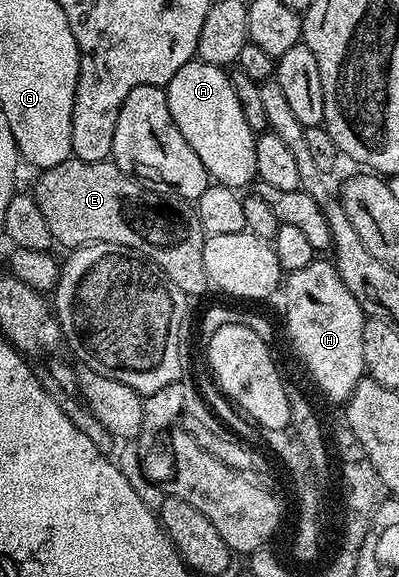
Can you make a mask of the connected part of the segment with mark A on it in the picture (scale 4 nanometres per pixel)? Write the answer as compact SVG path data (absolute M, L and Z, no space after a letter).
M197 57L174 73L172 80L166 84L166 90L170 117L174 117L178 133L186 137L186 145L198 153L198 161L202 161L208 170L209 180L233 189L244 189L248 182L251 184L257 178L257 136L242 113L242 105L238 105L238 93L232 84L231 74L225 68L210 65Z

